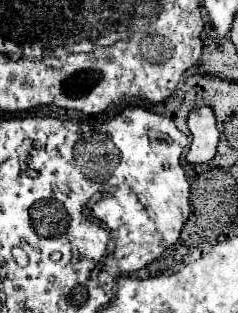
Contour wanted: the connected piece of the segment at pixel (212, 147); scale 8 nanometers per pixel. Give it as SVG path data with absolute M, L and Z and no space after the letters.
M202 106L190 110L188 128L192 132L192 146L186 154L186 162L190 164L210 162L218 146L218 128L216 128L216 118L212 108Z

